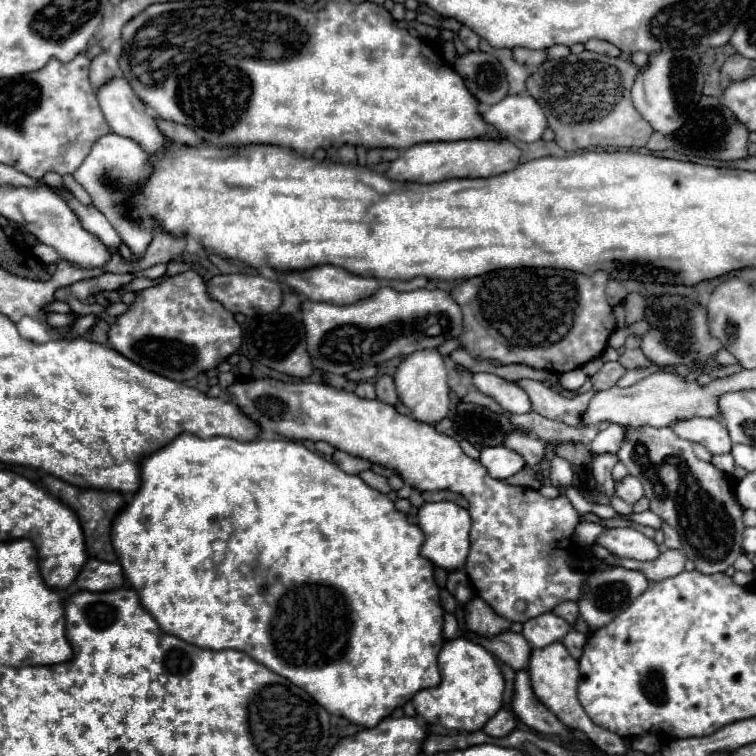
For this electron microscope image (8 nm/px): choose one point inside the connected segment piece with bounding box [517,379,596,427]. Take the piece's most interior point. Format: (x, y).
(545, 401)

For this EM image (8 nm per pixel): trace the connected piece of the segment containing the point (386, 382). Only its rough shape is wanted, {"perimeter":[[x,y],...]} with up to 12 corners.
{"perimeter":[[377,377],[377,399],[395,405],[399,401],[393,377]]}

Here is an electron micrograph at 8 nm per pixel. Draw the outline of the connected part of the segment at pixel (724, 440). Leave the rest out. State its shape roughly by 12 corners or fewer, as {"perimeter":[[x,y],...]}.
{"perimeter":[[695,417],[671,429],[701,443],[713,455],[731,453],[733,443],[719,419]]}

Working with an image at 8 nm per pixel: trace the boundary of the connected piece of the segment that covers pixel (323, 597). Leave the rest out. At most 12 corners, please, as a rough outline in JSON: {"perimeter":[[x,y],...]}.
{"perimeter":[[179,435],[113,525],[165,633],[375,727],[441,683],[421,529]]}

